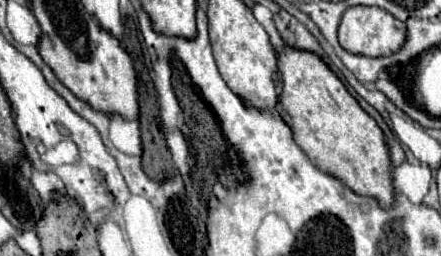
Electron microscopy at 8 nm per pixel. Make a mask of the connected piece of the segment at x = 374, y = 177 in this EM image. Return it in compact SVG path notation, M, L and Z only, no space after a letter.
M285 47L279 55L283 93L279 105L291 125L297 145L325 173L343 181L353 193L373 197L381 209L393 205L391 155L383 131L347 93L337 75L313 53Z

